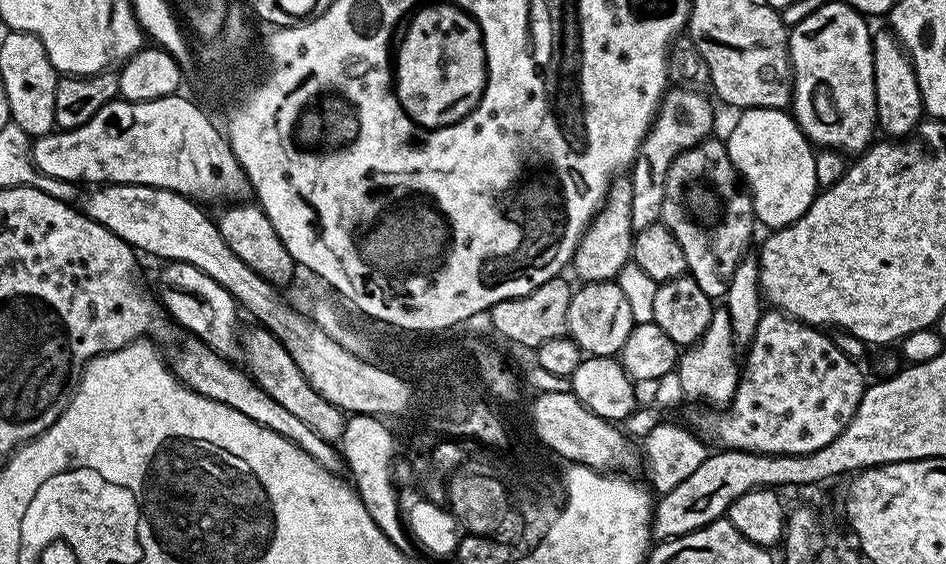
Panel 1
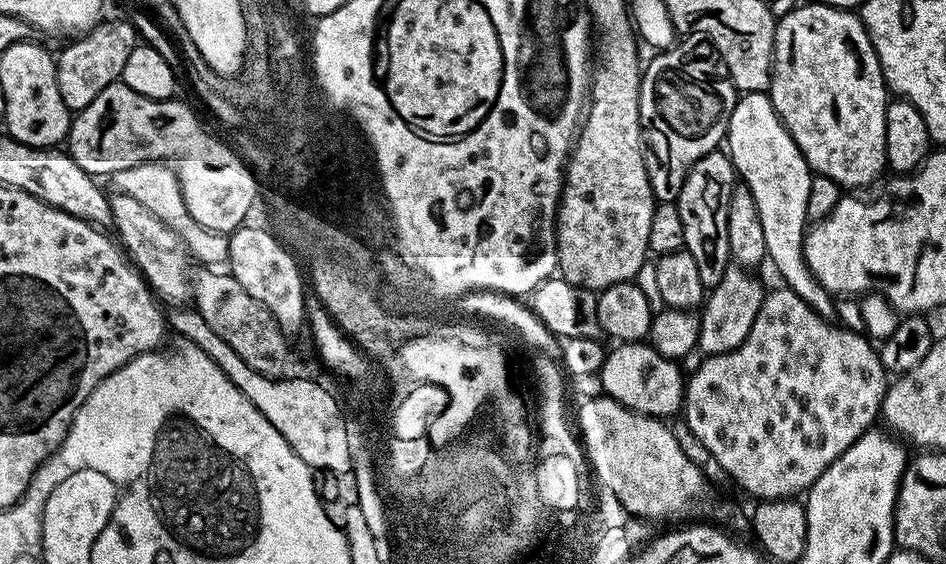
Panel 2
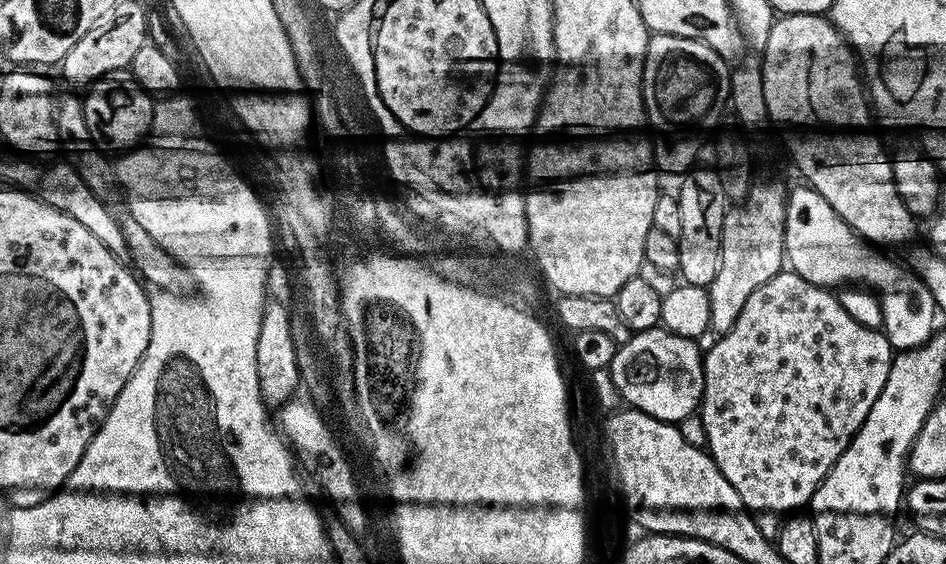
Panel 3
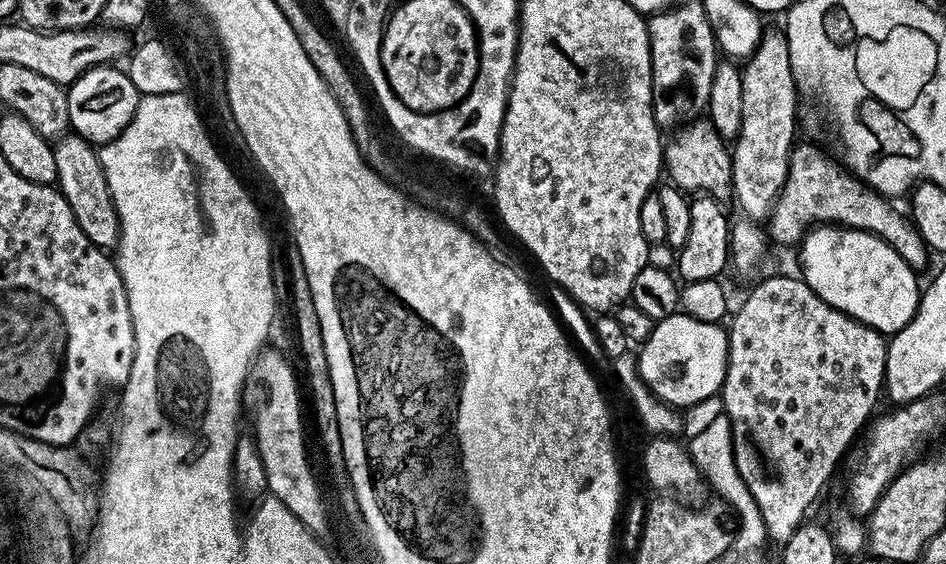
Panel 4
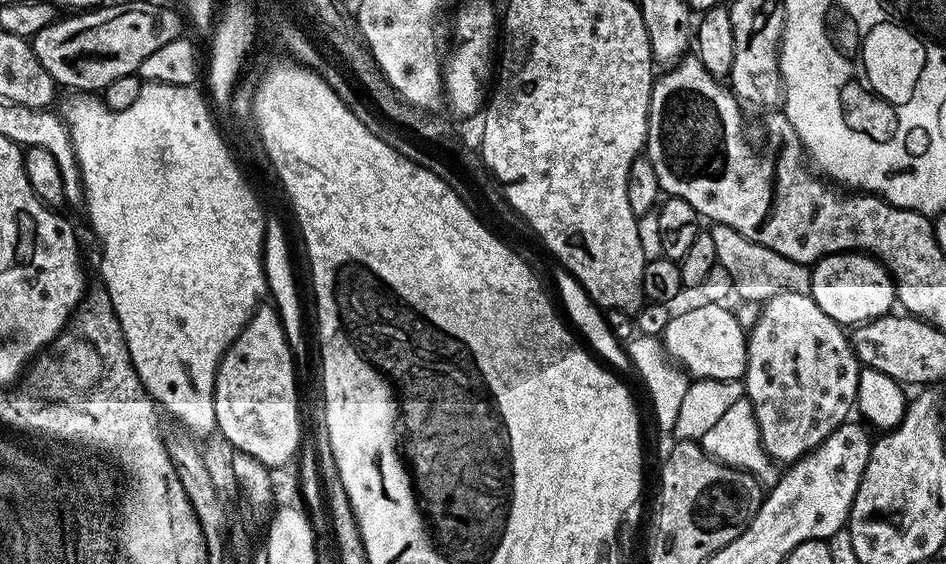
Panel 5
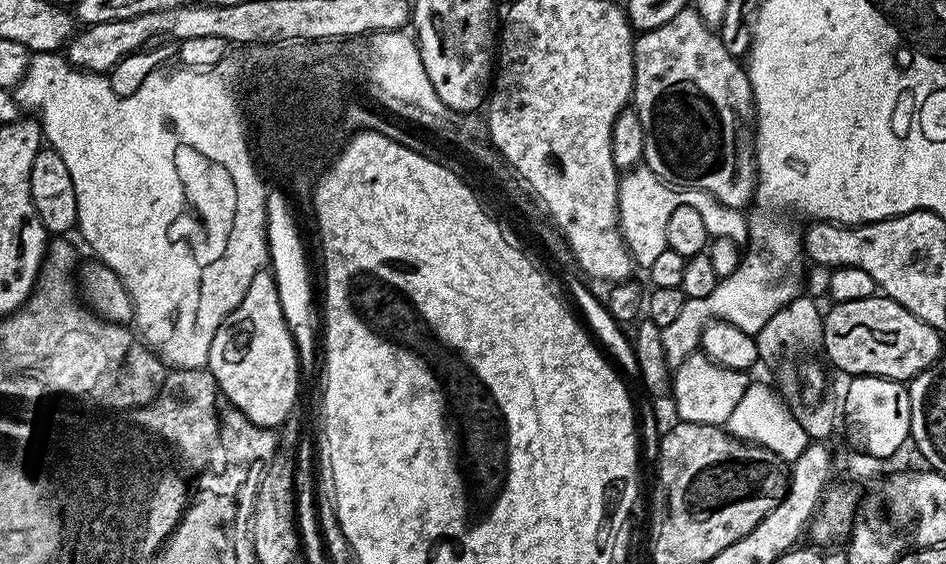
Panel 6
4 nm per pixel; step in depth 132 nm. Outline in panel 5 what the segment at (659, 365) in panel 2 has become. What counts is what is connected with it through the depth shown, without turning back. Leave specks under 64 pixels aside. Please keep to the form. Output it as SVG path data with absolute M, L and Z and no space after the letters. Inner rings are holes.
M700 302L697 308L688 308L685 312L676 312L666 326L662 337L664 348L677 365L683 366L689 377L702 380L738 380L744 375L748 357L746 331L736 321L736 313L724 304Z

